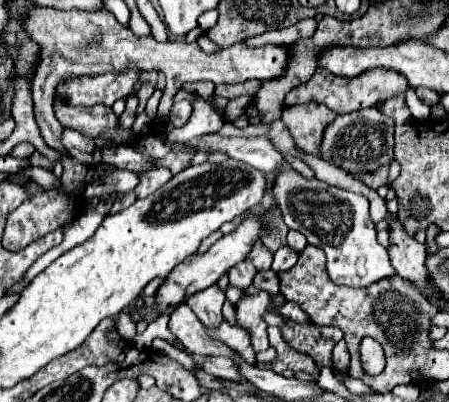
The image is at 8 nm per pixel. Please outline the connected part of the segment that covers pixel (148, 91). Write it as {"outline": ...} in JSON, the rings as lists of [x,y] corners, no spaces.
{"outline":[[[142,84],[140,89],[137,92],[137,96],[139,98],[139,106],[137,108],[137,113],[142,113],[145,110],[146,103],[150,96],[155,91],[156,86],[151,84]]]}

